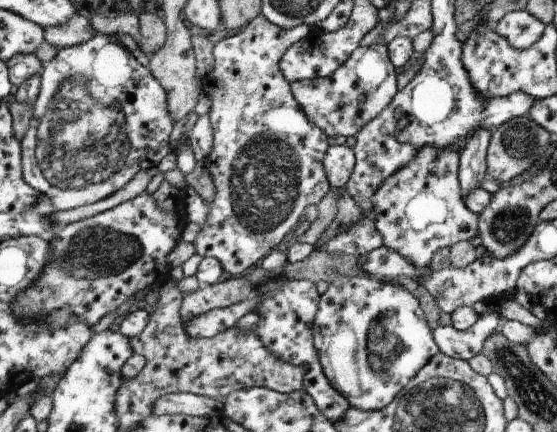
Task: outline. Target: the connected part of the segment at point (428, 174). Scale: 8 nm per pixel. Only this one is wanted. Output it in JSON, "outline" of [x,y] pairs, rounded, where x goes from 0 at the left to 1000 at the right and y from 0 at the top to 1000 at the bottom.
{"outline":[[[765,338],[740,377],[693,417],[671,454],[677,532],[689,549],[689,565],[741,609],[749,648],[776,637],[772,616],[785,581],[828,558],[858,553],[860,502],[833,461],[826,428],[826,354],[776,338]]]}

